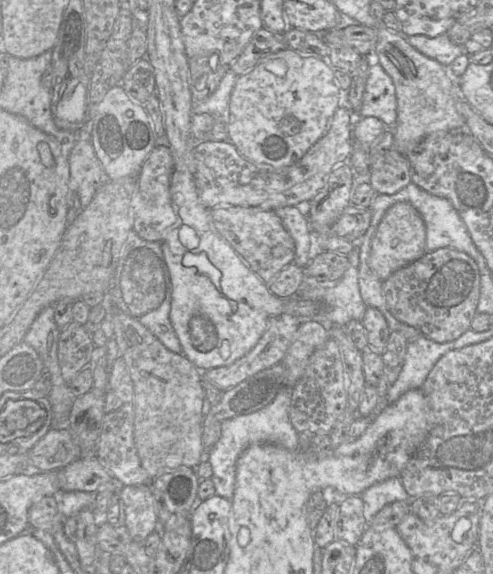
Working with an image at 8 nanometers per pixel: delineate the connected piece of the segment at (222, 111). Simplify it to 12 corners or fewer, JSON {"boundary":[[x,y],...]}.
{"boundary":[[228,69],[217,89],[202,102],[193,101],[193,114],[226,121],[237,77]]}

